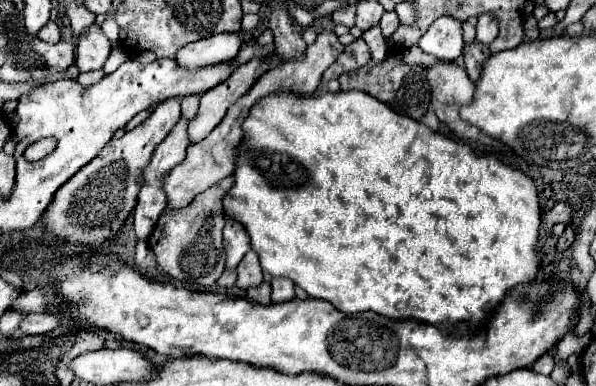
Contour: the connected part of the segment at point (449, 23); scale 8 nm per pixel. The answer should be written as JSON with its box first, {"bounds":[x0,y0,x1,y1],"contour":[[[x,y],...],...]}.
{"bounds":[419,16,463,62],"contour":[[[449,16],[437,18],[429,30],[419,38],[419,48],[441,60],[453,62],[463,52],[463,28],[461,22]]]}

